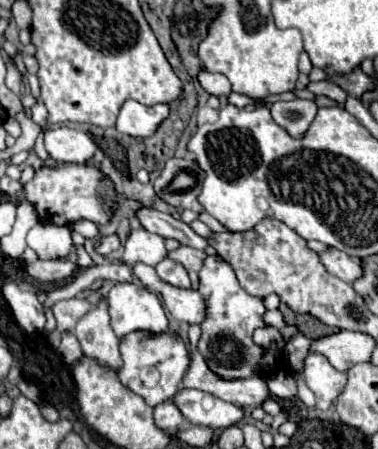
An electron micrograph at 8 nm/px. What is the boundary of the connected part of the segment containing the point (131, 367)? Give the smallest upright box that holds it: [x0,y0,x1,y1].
[118,332,190,406]

